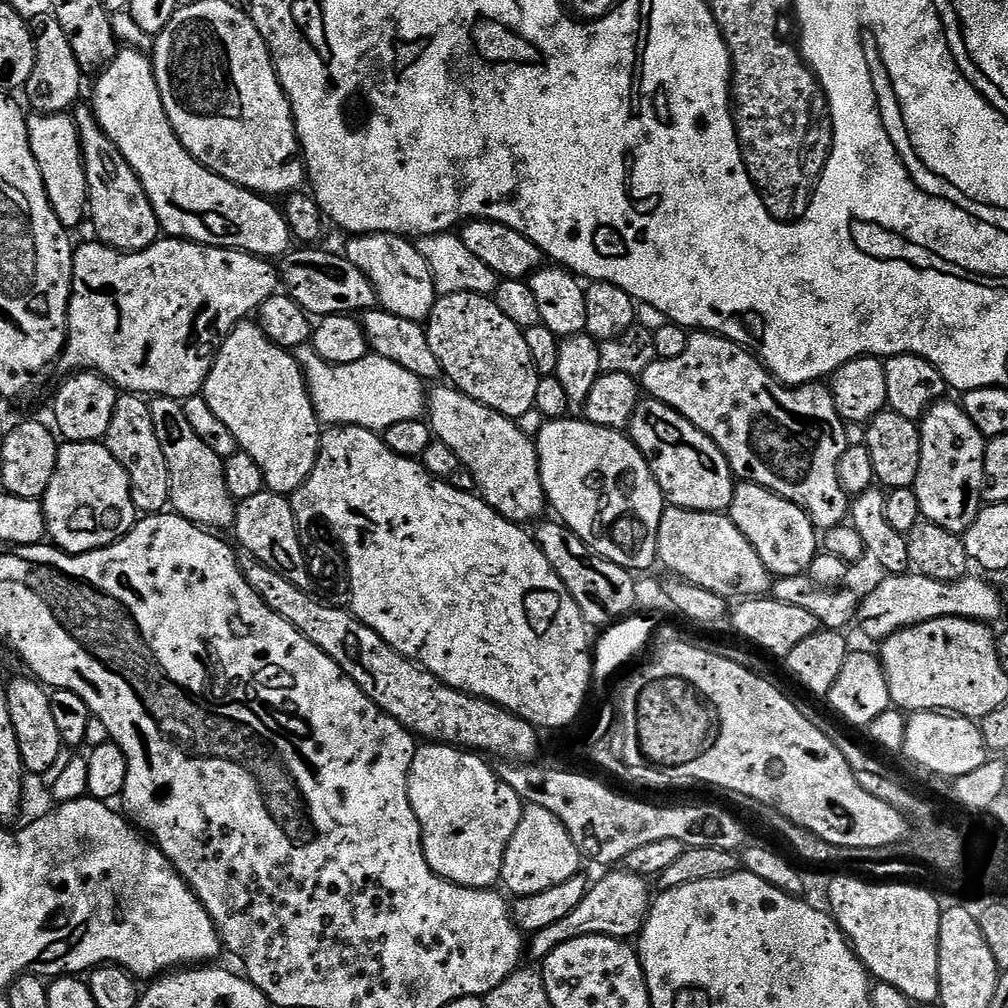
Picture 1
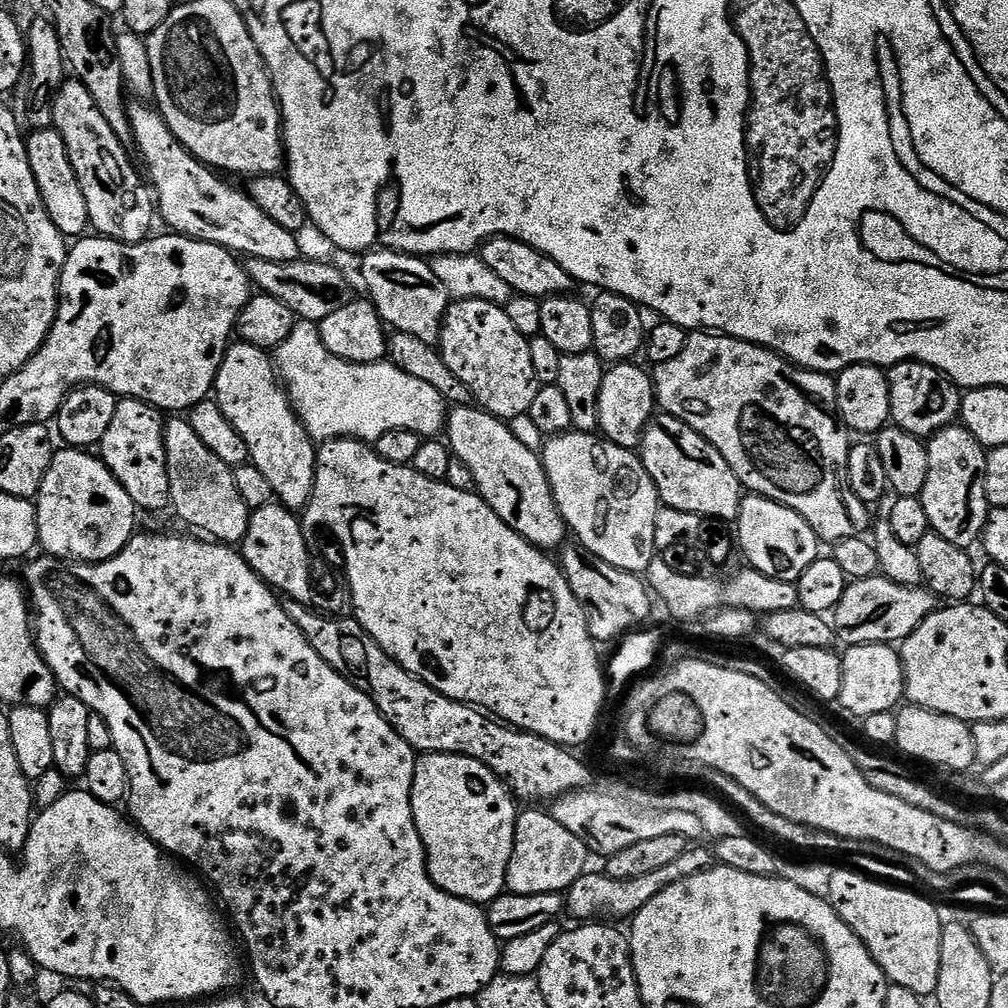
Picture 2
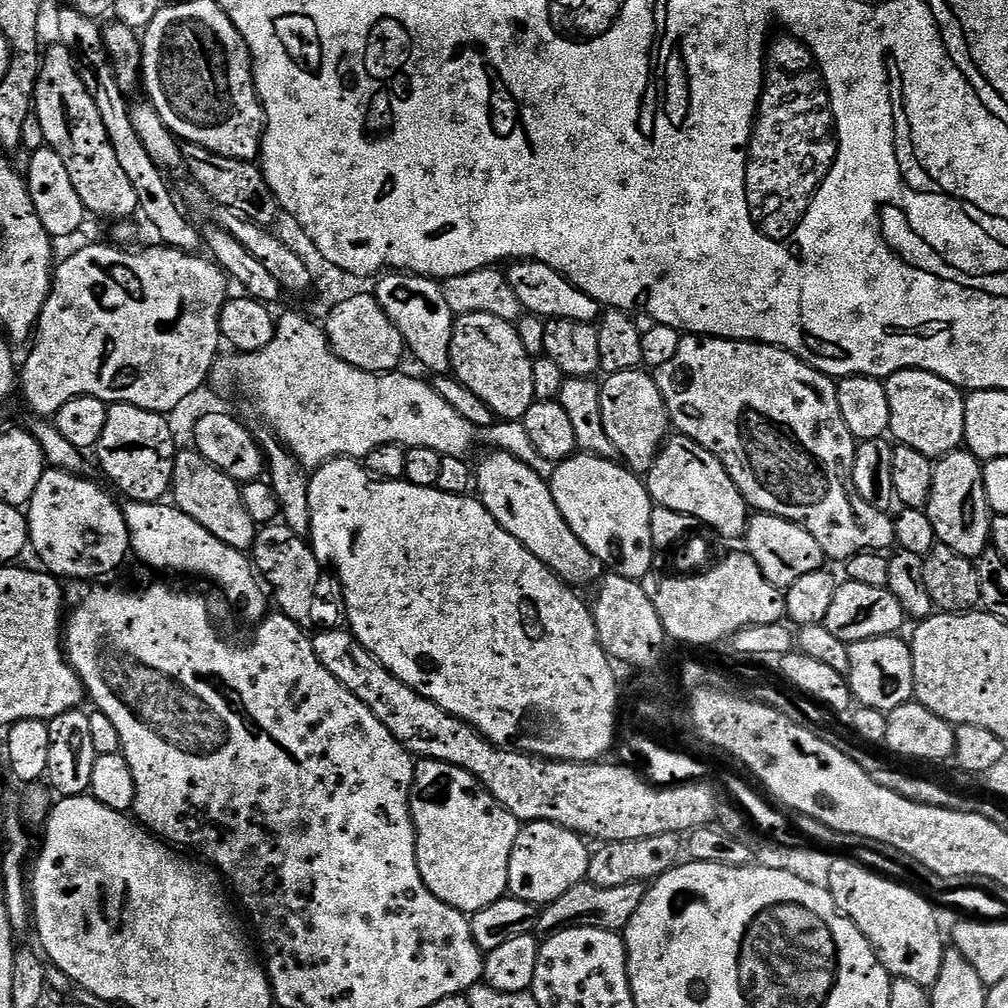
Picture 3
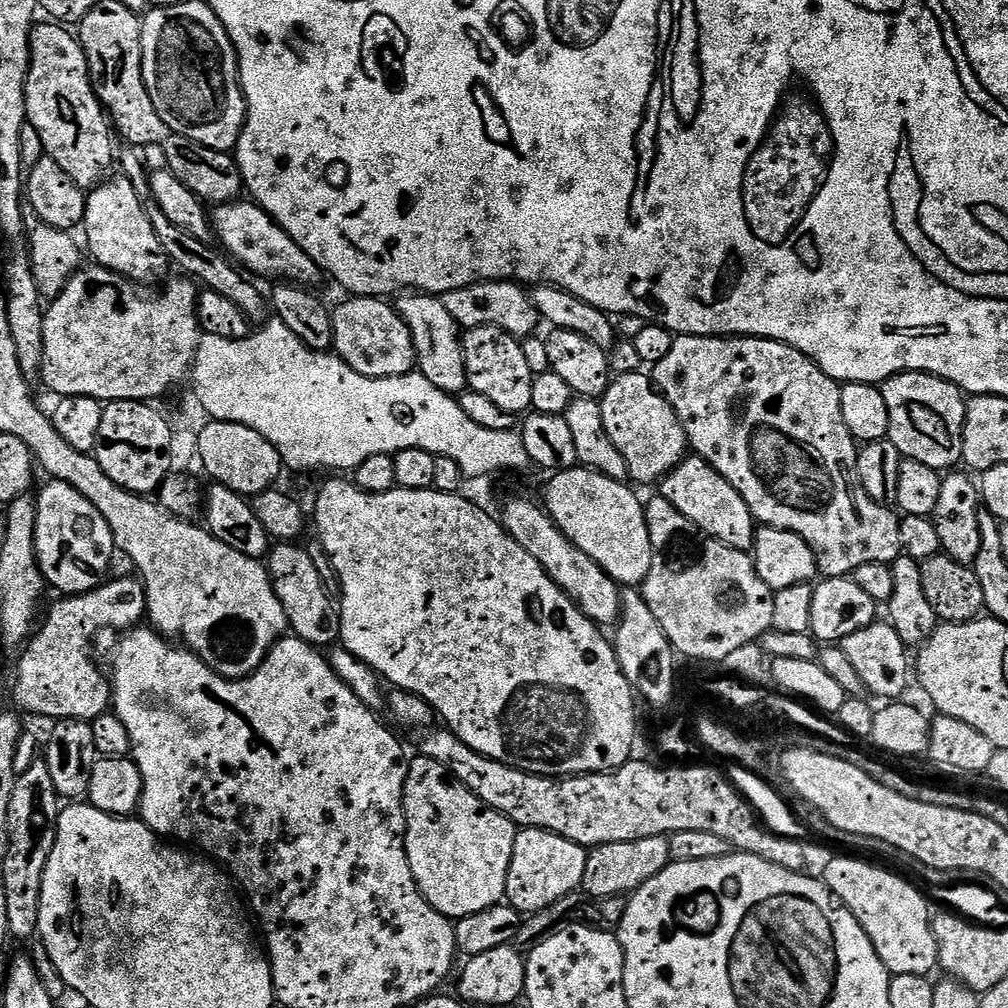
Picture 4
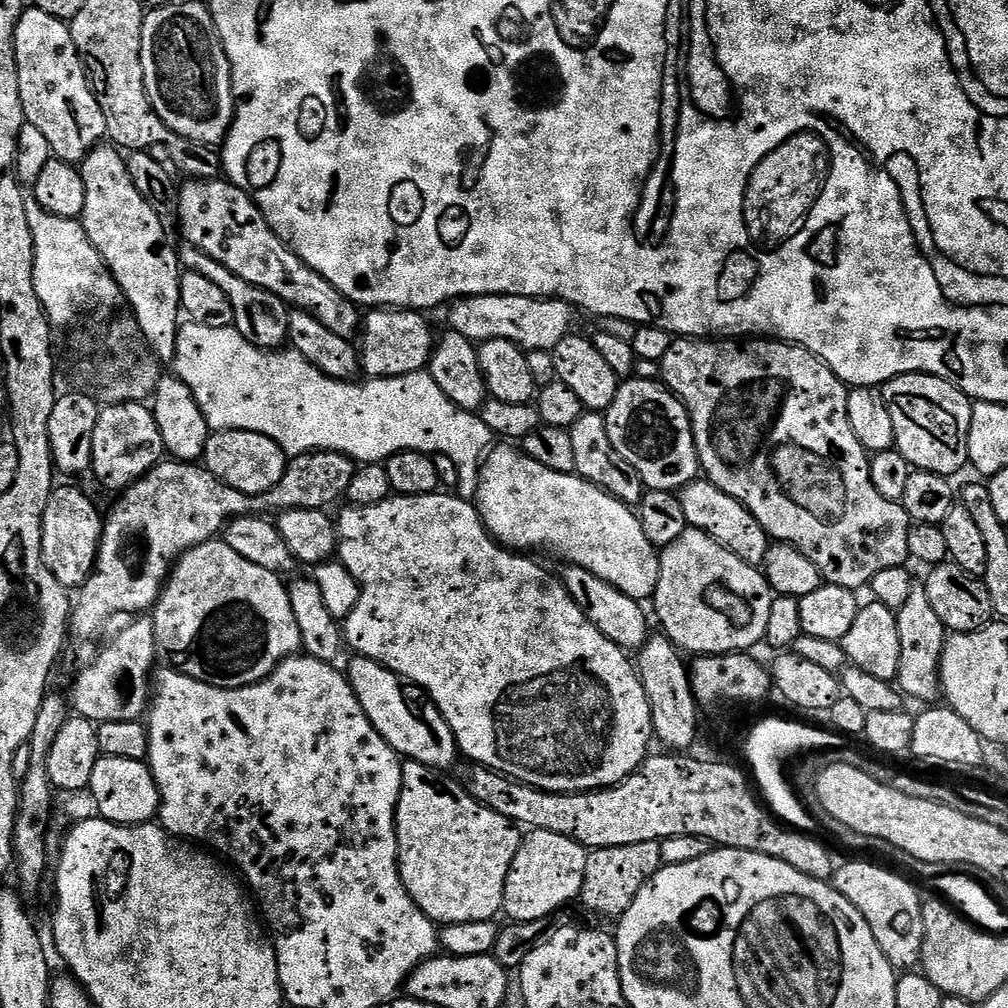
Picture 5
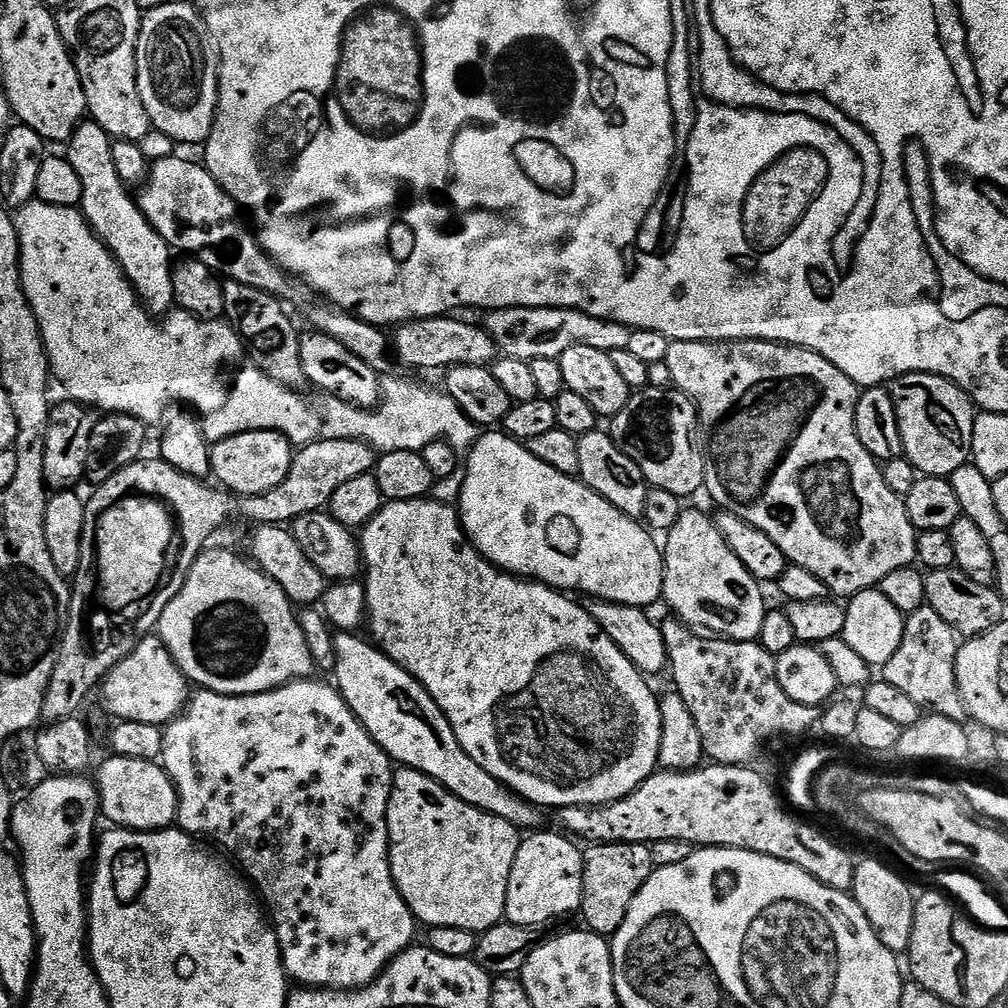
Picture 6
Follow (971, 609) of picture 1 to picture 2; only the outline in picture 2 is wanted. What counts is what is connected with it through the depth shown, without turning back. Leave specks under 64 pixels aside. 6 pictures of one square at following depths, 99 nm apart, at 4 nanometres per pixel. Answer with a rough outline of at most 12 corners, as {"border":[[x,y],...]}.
{"border":[[877,574],[834,613],[845,645],[899,645],[938,598]]}

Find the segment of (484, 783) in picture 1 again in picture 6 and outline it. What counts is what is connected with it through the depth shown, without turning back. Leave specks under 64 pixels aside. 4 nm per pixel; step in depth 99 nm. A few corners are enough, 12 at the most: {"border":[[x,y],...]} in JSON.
{"border":[[395,769],[388,861],[421,925],[505,919],[521,829]]}

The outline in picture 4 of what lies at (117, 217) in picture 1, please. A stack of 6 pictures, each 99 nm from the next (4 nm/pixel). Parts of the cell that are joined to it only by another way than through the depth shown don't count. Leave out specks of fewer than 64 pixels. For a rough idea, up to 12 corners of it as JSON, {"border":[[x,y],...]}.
{"border":[[37,23],[28,124],[79,188],[113,171],[114,132],[63,23]]}

